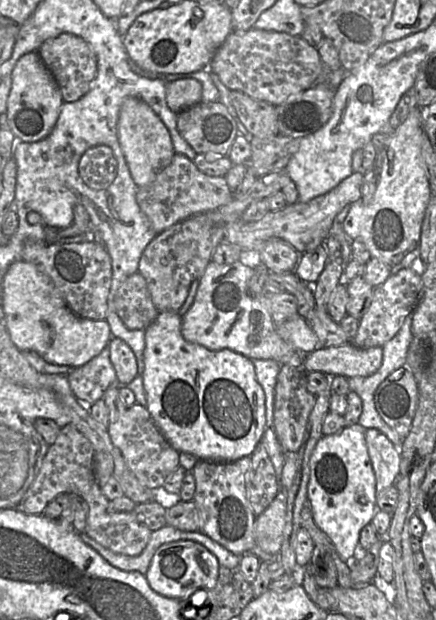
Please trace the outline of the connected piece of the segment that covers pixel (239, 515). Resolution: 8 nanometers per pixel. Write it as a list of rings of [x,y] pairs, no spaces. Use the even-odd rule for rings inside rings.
[[[251,457],[236,461],[199,460],[192,469],[195,479],[193,502],[201,514],[201,532],[232,553],[242,556],[255,546],[256,515],[248,502],[245,489],[246,473]]]

